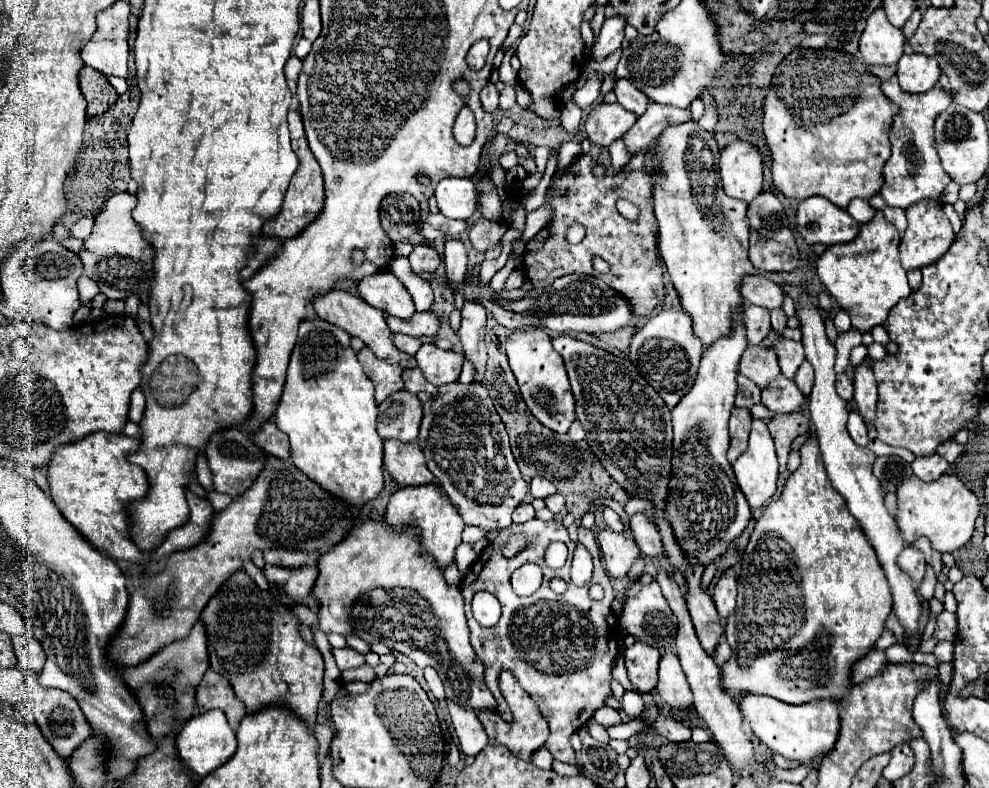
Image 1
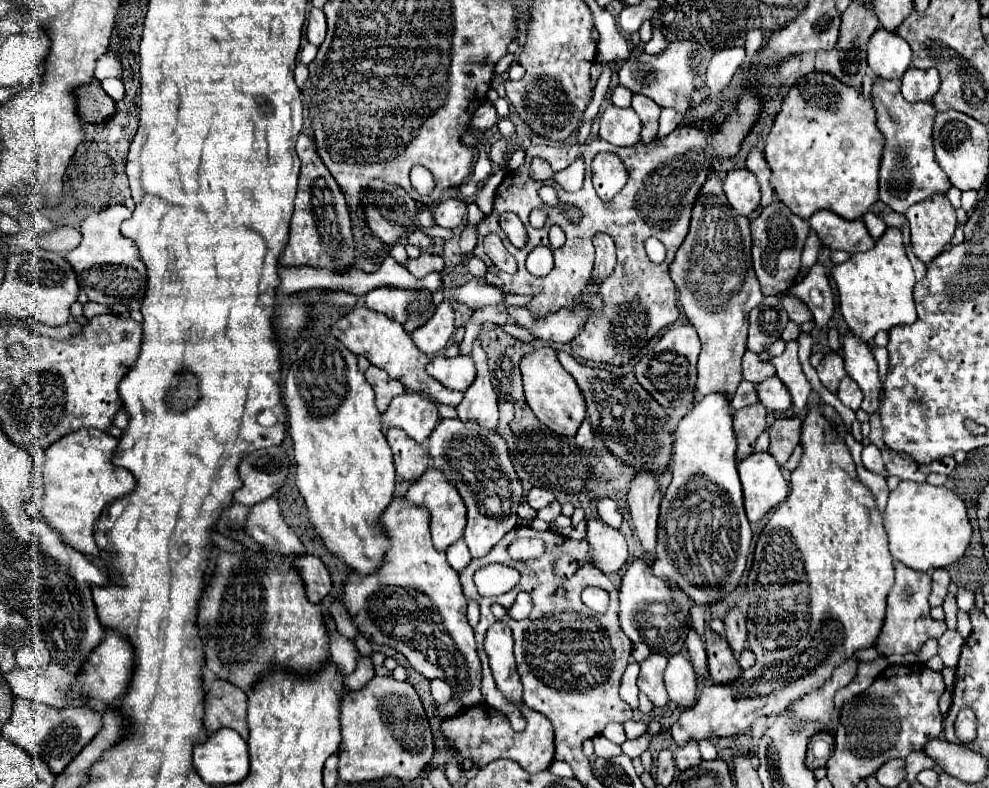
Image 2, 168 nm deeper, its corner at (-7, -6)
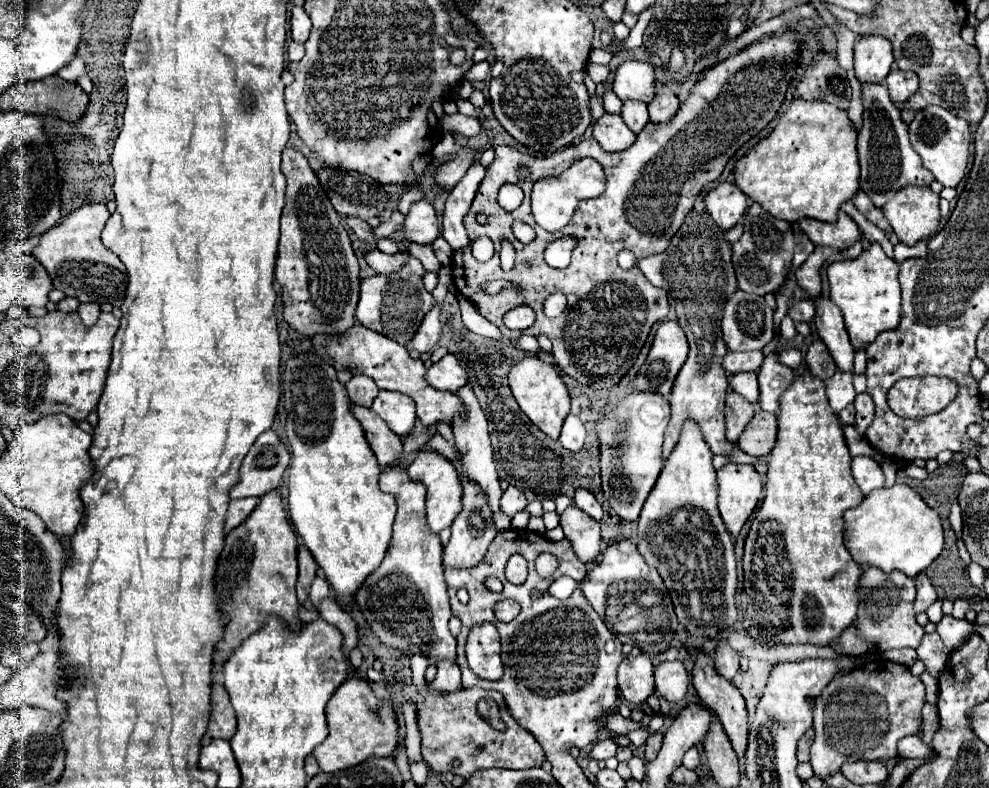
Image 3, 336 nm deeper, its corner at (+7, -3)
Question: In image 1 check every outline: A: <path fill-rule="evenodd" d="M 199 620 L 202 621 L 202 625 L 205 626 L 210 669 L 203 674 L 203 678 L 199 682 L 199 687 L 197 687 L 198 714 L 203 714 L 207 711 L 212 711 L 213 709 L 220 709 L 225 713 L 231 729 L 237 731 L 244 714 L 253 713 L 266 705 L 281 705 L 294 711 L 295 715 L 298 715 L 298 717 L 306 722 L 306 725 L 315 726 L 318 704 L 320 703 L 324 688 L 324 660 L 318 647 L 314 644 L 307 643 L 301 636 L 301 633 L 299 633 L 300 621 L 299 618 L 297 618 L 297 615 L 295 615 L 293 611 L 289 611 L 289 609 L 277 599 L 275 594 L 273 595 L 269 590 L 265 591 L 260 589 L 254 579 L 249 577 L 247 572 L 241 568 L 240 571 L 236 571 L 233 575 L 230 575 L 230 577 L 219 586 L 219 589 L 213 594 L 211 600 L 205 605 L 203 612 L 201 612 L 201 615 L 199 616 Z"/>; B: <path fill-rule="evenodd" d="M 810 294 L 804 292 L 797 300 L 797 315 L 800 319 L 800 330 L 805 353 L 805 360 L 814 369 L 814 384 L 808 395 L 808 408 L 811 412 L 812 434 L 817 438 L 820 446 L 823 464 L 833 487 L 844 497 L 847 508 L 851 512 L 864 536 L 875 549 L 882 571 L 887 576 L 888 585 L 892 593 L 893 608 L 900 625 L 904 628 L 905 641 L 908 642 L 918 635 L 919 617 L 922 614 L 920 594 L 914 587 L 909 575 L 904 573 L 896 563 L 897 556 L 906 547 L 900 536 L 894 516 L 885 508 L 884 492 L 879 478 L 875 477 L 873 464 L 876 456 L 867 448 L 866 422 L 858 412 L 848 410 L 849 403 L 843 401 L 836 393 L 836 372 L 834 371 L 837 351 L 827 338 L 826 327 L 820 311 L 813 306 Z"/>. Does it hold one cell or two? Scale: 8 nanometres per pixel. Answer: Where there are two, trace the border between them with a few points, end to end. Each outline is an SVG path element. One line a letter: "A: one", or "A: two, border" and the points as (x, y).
A: two, border (210, 669), (219, 672), (226, 679), (234, 694), (244, 704), (246, 713)
B: two, border (849, 412), (845, 424), (846, 431), (859, 446), (866, 447)

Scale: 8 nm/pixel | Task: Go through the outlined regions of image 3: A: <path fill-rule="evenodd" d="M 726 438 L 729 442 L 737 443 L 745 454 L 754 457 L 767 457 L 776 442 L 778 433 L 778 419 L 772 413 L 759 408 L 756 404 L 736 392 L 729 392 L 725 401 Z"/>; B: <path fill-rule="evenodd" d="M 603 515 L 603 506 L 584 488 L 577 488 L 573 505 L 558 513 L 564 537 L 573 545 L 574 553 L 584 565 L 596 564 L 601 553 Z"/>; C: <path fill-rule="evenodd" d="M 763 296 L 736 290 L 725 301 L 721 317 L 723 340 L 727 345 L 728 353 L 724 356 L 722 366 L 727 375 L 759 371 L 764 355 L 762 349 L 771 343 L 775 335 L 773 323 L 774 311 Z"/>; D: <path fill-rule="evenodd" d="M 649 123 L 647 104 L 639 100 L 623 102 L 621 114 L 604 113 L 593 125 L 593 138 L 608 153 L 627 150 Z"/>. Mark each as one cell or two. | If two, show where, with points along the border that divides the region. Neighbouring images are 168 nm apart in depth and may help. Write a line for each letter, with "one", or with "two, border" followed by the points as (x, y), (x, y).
A: two, border (756, 408), (752, 417), (739, 434), (737, 442)
B: two, border (573, 505), (587, 513), (600, 522)
C: two, border (729, 351), (756, 349), (760, 351)
D: two, border (618, 115), (626, 125), (636, 135)

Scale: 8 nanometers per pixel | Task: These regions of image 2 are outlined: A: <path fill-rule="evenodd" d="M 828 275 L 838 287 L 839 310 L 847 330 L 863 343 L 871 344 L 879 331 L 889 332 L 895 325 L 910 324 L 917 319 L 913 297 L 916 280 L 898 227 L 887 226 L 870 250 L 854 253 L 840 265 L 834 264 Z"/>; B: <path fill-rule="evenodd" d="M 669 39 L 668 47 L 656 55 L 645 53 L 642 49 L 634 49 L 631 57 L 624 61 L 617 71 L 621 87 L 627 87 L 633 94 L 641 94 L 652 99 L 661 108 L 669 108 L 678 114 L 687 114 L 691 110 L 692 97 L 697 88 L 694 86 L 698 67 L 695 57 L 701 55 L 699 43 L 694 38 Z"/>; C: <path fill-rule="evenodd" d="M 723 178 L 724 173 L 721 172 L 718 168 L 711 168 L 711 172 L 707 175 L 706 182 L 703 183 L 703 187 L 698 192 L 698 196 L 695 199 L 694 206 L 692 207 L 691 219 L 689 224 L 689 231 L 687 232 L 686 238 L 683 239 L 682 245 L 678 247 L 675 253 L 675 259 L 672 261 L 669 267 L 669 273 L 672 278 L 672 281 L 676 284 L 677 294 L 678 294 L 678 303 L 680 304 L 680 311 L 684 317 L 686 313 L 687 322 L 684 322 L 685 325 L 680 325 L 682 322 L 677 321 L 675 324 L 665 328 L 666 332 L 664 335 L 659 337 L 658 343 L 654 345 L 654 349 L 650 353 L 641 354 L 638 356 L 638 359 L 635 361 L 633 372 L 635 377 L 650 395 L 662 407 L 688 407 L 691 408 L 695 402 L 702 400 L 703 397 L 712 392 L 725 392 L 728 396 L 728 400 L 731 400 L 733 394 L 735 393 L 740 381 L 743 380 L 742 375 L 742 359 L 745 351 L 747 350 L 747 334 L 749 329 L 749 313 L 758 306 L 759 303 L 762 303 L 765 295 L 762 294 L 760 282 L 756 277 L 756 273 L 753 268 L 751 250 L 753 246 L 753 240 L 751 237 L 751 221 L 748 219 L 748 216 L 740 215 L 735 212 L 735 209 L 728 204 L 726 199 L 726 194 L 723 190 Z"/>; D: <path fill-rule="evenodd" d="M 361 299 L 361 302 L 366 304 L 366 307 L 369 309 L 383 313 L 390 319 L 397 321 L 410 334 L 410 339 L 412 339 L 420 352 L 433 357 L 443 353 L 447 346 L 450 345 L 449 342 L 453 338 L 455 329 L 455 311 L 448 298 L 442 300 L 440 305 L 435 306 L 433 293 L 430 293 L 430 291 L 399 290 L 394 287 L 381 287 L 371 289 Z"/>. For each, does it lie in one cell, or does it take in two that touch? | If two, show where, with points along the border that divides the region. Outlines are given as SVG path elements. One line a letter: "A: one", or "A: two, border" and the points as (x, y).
A: one
B: one
C: two, border (686, 322), (693, 326), (700, 342), (700, 351), (696, 362), (694, 402)
D: two, border (436, 306), (427, 321), (409, 333)

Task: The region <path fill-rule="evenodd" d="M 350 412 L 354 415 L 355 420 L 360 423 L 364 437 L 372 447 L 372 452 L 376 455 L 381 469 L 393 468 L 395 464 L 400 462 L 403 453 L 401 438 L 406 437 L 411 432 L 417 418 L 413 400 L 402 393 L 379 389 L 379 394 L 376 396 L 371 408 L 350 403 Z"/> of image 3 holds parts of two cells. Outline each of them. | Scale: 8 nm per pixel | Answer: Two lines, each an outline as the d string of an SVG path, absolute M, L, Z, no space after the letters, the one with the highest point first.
M379 389L371 410L401 438L411 432L417 418L413 400L409 396L391 390Z
M350 403L350 412L360 423L364 437L372 447L372 452L376 455L381 469L393 468L395 464L400 462L403 453L401 437L394 434L388 424L371 408Z

